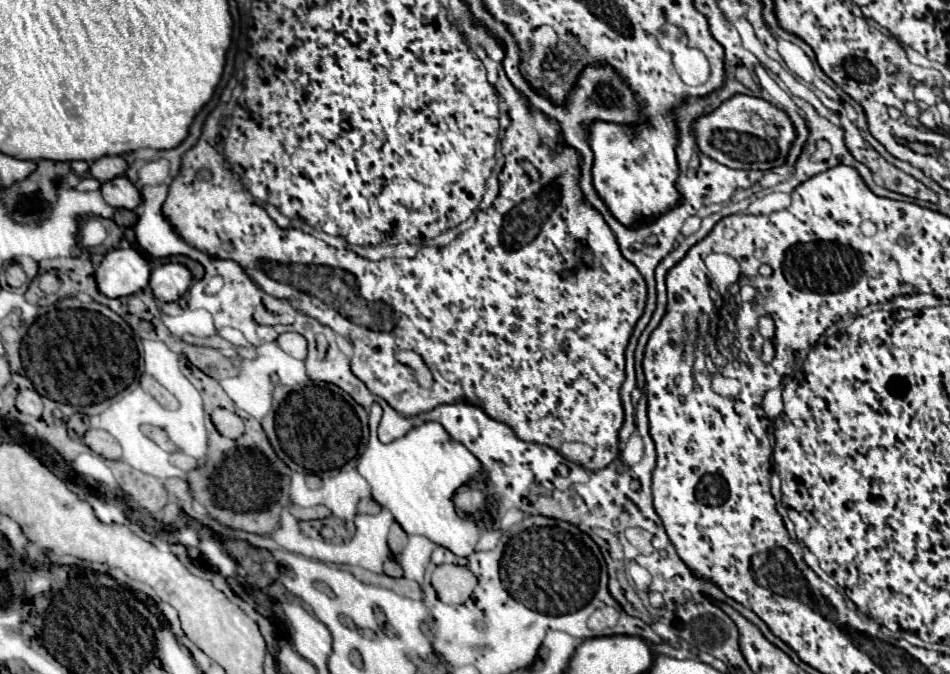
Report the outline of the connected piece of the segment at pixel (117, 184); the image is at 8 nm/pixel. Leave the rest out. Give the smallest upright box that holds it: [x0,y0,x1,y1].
[101,176,141,210]

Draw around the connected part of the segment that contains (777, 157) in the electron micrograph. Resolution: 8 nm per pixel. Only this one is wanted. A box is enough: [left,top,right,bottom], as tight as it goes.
[695,94,795,170]

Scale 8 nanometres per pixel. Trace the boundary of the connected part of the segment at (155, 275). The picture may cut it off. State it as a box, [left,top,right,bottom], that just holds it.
[149,264,193,302]

